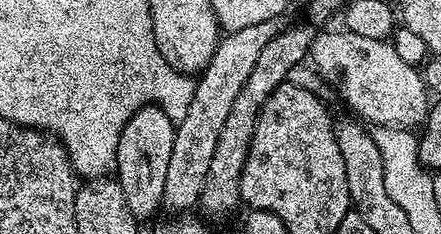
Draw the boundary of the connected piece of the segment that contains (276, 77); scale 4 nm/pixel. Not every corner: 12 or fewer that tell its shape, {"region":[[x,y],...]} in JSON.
{"region":[[289,24],[243,84],[207,168],[199,206],[225,218],[242,205],[241,173],[257,117],[318,27]]}

